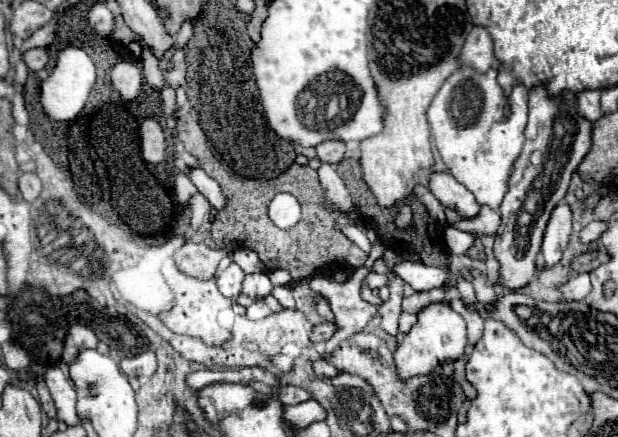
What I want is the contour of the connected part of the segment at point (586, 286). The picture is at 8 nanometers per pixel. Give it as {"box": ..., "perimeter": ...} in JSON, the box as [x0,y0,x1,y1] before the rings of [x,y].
{"box":[563,275,591,301],"perimeter":[[[575,275],[571,277],[565,285],[563,285],[563,293],[565,293],[565,301],[583,301],[589,293],[591,293],[591,281],[589,275]]]}

